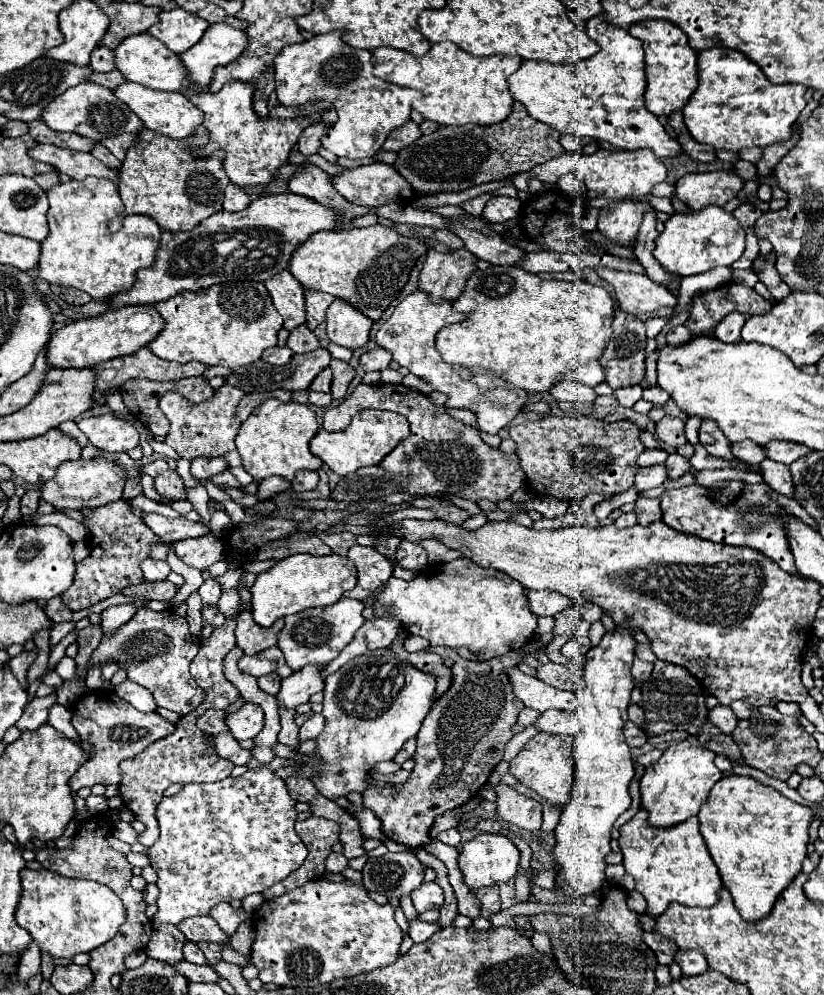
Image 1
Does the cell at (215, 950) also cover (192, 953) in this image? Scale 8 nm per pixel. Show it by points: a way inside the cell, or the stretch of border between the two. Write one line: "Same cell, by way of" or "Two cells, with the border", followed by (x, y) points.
Two cells, with the border (197, 944), (201, 948), (201, 951), (205, 954), (208, 964)

